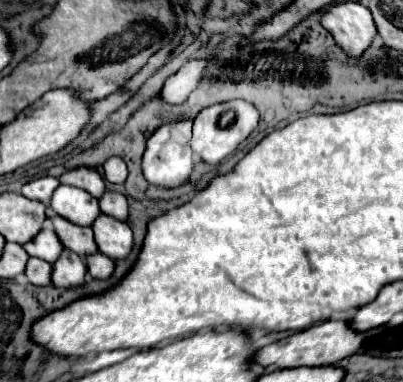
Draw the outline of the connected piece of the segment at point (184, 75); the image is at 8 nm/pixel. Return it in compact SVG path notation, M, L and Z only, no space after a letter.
M201 58L201 60L191 60L187 62L177 74L169 76L167 82L163 84L161 96L167 104L181 104L185 102L185 98L189 96L189 92L193 88L197 88L197 84L201 82L203 70L213 62L215 58Z

